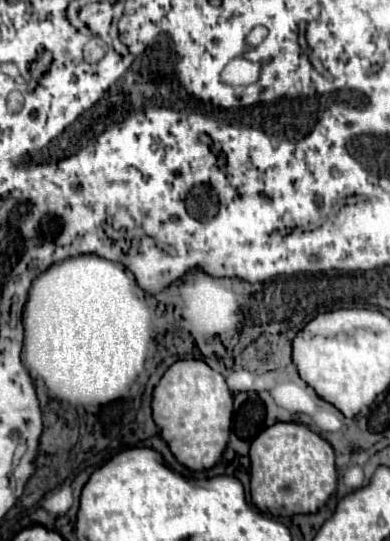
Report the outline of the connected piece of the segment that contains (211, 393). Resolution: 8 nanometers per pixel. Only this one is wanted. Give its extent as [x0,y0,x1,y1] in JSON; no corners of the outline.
[153,360,233,470]

